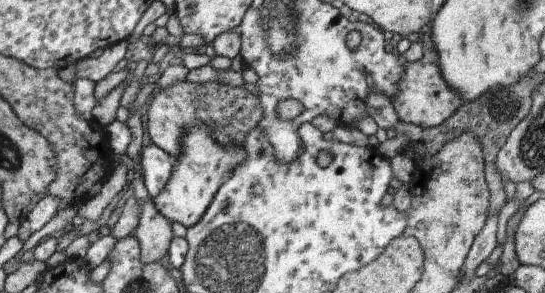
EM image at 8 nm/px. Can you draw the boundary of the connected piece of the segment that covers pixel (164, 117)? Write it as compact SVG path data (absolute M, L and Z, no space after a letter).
M178 80L165 89L161 89L152 99L145 117L144 131L147 141L158 145L177 159L181 152L181 135L193 125L208 124L214 128L214 137L222 145L244 145L247 133L259 125L263 118L264 106L260 98L244 86L232 87L222 82L198 83Z

